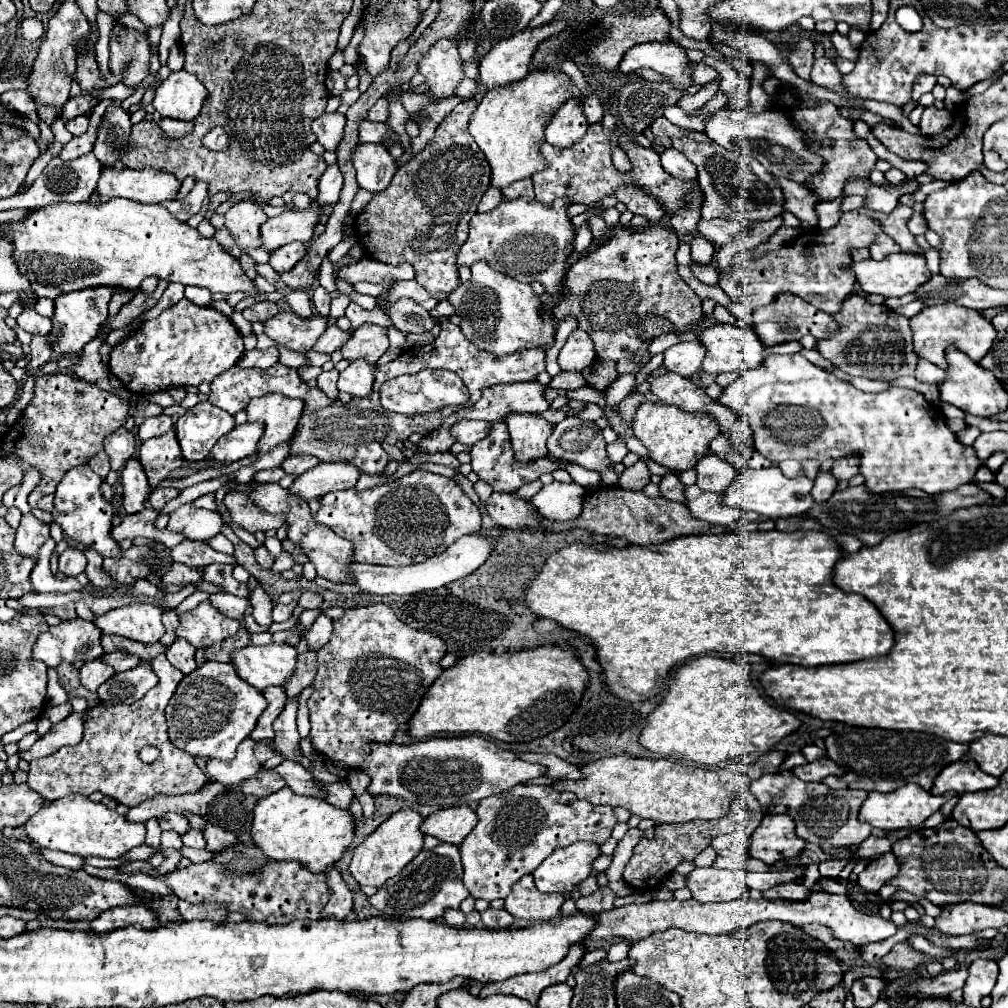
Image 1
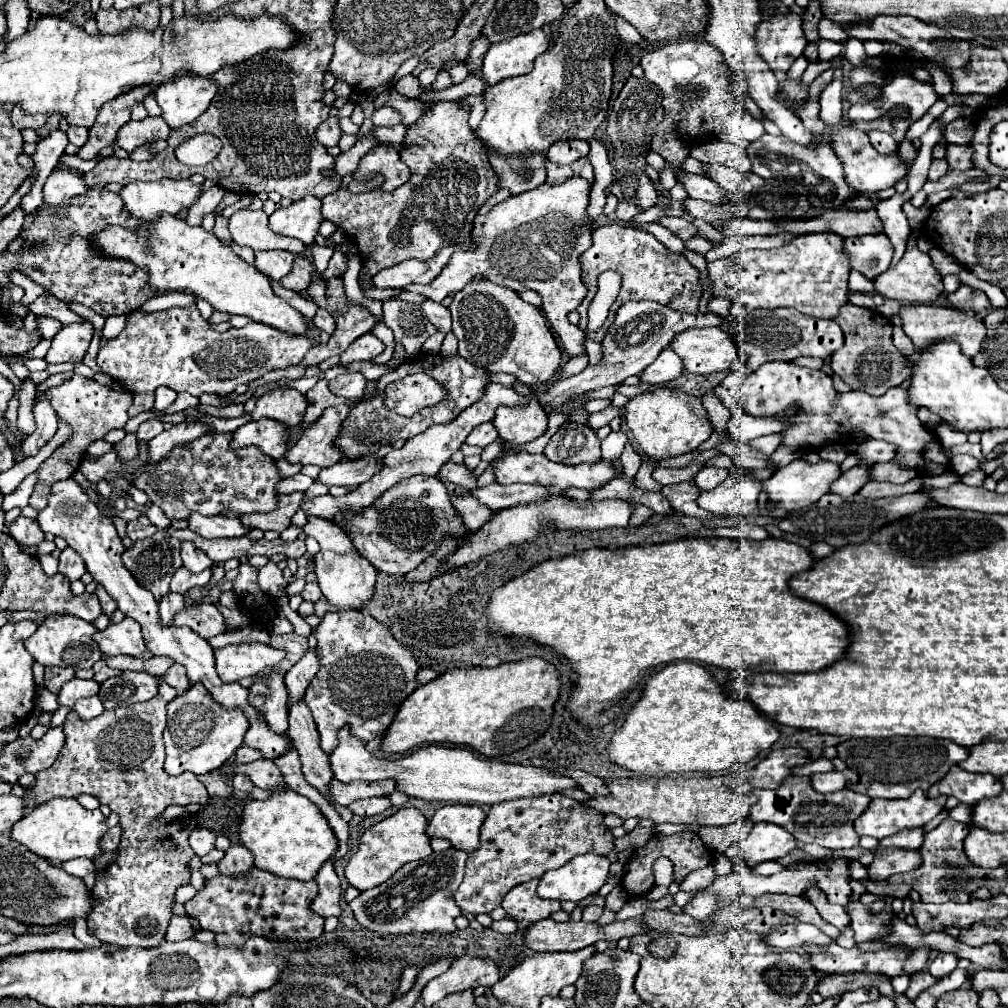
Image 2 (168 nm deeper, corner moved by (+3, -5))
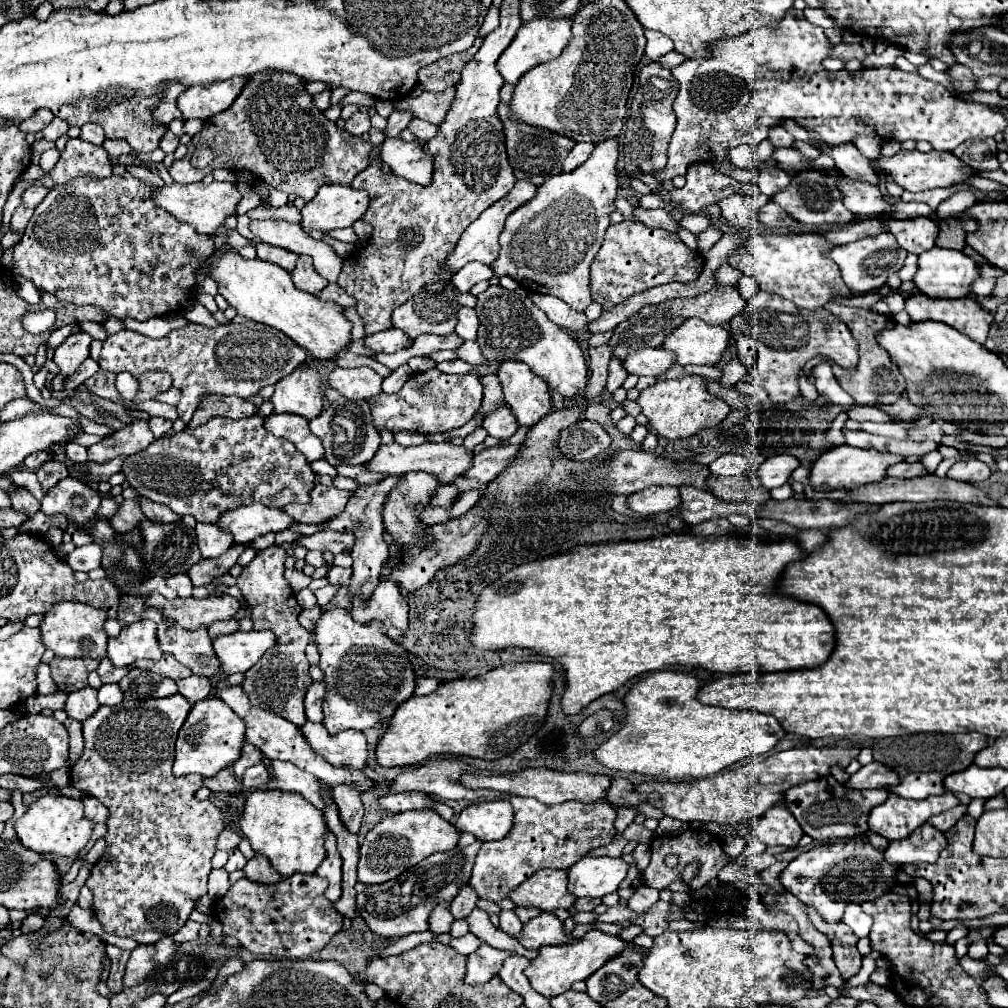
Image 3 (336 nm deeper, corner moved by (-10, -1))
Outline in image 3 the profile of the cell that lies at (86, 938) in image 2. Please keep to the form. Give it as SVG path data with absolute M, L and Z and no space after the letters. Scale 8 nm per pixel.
M106 944L106 954L111 960L111 969L107 983L110 991L112 991L112 995L116 995L116 993L123 991L122 979L125 973L126 963L130 957L130 951Z

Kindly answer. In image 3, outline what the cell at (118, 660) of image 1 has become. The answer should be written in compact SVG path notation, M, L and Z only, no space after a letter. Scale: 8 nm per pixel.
M102 659L100 661L100 665L98 665L98 669L96 669L96 673L98 673L98 677L100 677L100 681L102 683L120 683L120 679L128 673L130 669L116 669L108 659Z

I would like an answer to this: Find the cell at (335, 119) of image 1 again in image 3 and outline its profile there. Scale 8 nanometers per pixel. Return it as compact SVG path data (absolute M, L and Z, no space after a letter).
M356 111L344 125L344 129L350 133L350 135L362 135L370 129L370 115L366 111Z

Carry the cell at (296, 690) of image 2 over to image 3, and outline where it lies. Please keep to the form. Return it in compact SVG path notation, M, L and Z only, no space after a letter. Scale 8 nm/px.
M324 681L312 683L312 687L306 693L306 719L320 723L322 721L322 701L324 701Z

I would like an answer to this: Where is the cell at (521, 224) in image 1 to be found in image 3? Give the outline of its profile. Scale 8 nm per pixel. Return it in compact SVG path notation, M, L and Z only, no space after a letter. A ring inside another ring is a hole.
M600 141L588 161L572 173L552 175L538 187L532 201L516 209L508 219L500 235L500 255L492 269L498 277L510 275L530 293L554 295L566 301L574 311L584 311L590 303L590 265L598 253L604 233L610 225L610 213L614 211L614 199L618 189L616 179L618 141ZM576 231L578 235L564 235Z

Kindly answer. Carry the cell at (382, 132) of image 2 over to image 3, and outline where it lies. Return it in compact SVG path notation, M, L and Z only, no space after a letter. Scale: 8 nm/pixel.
M412 119L410 125L408 125L408 129L410 129L422 143L430 141L430 139L438 133L438 125L426 123L426 121L422 121L422 119Z

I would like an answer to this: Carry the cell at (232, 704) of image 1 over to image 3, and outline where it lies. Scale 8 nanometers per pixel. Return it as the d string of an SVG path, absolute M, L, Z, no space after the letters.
M208 697L196 703L178 733L174 767L172 767L174 777L182 777L190 773L212 777L220 769L230 767L240 757L244 745L244 733L246 733L244 721L236 713L232 713L232 709L222 699Z

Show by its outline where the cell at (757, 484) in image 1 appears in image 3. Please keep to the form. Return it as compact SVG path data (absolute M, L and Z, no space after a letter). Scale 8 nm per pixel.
M840 445L840 447L832 447L830 451L822 453L818 461L814 461L812 469L810 469L810 487L818 487L818 489L854 489L854 487L862 487L868 483L876 483L880 479L886 477L886 469L906 461L906 457L902 455L894 455L888 451L876 451L876 449L860 449L860 447L850 447L850 445Z

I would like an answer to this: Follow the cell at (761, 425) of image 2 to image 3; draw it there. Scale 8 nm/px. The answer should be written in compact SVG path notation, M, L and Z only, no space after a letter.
M828 363L816 365L812 369L812 375L814 375L814 385L816 385L820 397L826 397L832 405L844 405L844 407L854 405L854 399L838 385Z

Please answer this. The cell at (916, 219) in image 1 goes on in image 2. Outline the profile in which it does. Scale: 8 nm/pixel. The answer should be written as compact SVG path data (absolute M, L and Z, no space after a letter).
M913 229L911 235L909 235L909 241L907 241L907 249L903 253L903 257L893 265L889 267L885 273L879 273L877 277L873 277L873 285L875 285L875 291L889 297L889 299L895 299L899 301L901 305L919 305L919 303L931 303L933 299L937 299L941 293L943 293L943 283L941 283L941 275L933 269L931 265L931 259L927 253L923 253L919 247L917 247L917 239L919 239L919 231Z

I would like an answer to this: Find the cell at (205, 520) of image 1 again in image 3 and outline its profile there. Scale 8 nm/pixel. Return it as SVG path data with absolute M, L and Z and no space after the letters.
M258 503L226 511L218 521L222 529L232 531L236 543L252 543L252 539L258 535L264 535L270 531L280 533L290 529L294 523L296 521L282 509L266 507Z

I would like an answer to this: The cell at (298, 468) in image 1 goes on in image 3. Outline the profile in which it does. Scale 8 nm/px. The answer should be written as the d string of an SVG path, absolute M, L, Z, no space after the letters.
M336 399L332 401L316 419L310 421L310 429L318 435L326 449L326 461L334 467L338 465L362 465L370 461L378 447L380 447L380 433L374 429L370 405L368 401L350 401L350 399Z

